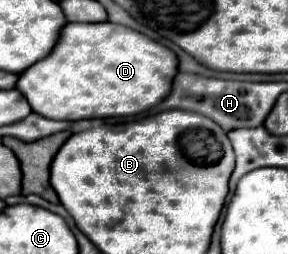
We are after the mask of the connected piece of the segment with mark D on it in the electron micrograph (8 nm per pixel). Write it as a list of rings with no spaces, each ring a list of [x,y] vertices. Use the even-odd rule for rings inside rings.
[[[110,21],[66,23],[52,53],[28,67],[16,89],[24,93],[34,113],[48,119],[104,119],[144,113],[168,97],[178,57],[158,41]]]

